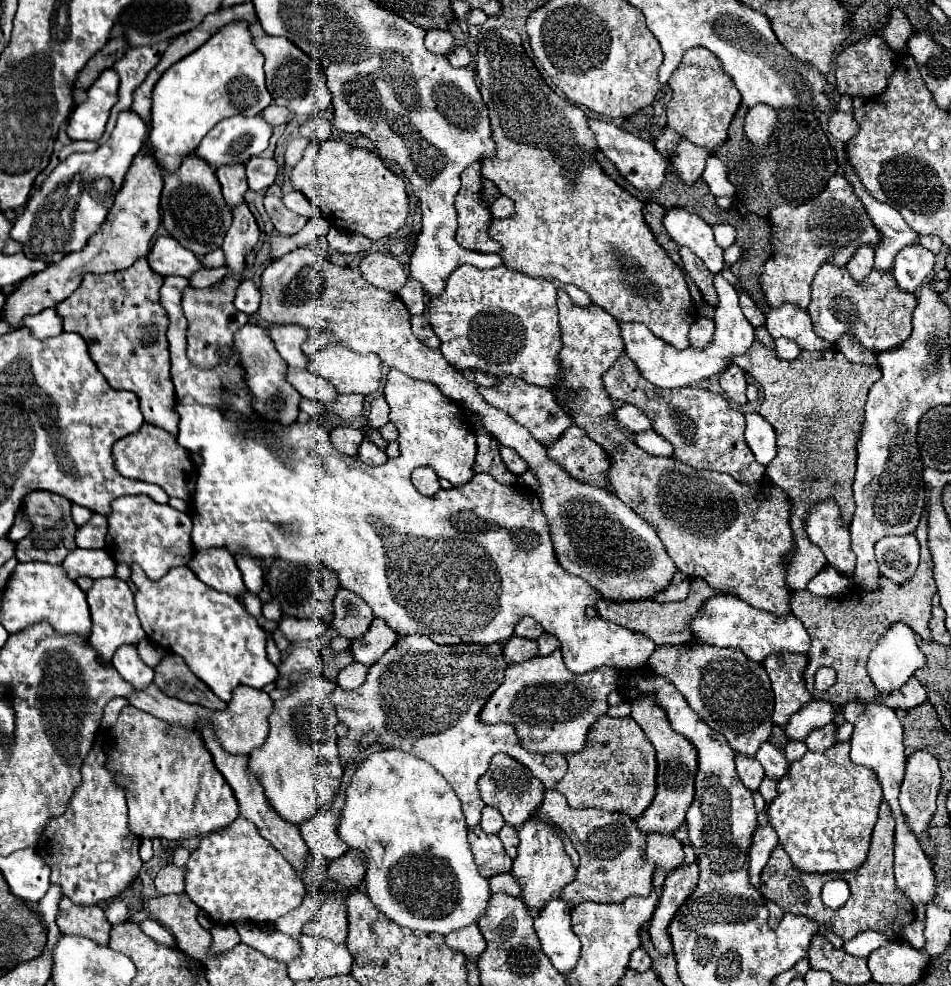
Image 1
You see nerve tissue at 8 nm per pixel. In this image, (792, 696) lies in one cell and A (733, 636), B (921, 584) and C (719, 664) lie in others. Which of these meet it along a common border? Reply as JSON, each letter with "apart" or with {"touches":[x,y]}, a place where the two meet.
{"A":{"touches":[784,652]},"B":{"touches":[804,678]},"C":{"touches":[772,691]}}

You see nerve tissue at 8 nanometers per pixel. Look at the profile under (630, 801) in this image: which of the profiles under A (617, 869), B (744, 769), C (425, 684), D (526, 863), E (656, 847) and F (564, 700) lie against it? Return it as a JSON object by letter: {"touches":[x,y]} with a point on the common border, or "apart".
{"A":{"touches":[591,807]},"B":"apart","C":{"touches":[564,774]},"D":"apart","E":"apart","F":{"touches":[585,736]}}

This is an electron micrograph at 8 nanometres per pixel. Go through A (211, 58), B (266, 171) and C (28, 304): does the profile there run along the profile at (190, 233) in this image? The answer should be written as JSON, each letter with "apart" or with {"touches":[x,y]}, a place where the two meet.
{"A":{"touches":[180,164]},"B":"apart","C":{"touches":[160,197]}}

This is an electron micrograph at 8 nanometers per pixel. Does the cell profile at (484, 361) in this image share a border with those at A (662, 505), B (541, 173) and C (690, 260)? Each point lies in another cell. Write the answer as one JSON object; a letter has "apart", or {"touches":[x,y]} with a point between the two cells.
{"A":{"touches":[560,339]},"B":{"touches":[525,273]},"C":"apart"}

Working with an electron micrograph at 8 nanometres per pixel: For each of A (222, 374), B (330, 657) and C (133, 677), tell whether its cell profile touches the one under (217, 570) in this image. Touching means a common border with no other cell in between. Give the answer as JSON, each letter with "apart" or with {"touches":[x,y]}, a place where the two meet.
{"A":{"touches":[219,547]},"B":"apart","C":"apart"}

